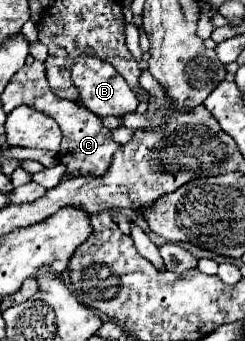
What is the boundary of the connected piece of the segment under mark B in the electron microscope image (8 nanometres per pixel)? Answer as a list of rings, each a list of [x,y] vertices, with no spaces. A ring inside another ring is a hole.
[[[94,57],[76,59],[76,63],[72,67],[72,81],[78,87],[82,107],[86,107],[88,111],[92,111],[98,117],[106,117],[106,115],[122,117],[122,115],[134,113],[140,103],[138,97],[134,95],[134,91],[130,89],[130,85],[124,81],[124,77],[118,75],[118,71],[110,63],[94,59]]]

